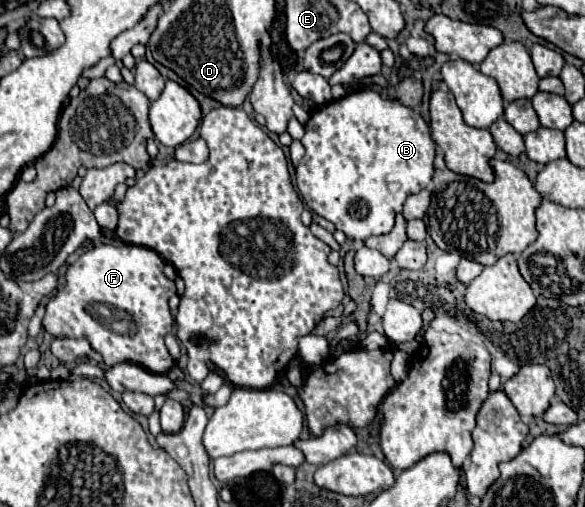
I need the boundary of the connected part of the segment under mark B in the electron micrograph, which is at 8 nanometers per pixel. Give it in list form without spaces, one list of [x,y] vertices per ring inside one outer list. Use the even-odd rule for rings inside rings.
[[[359,91],[347,95],[315,111],[305,125],[301,145],[305,147],[305,155],[295,173],[301,199],[313,213],[325,217],[335,225],[335,229],[357,241],[365,241],[367,237],[385,235],[391,231],[395,213],[401,213],[405,199],[429,185],[433,177],[433,157],[437,147],[431,139],[429,125],[419,113],[403,107],[395,99],[383,99],[375,91]]]

